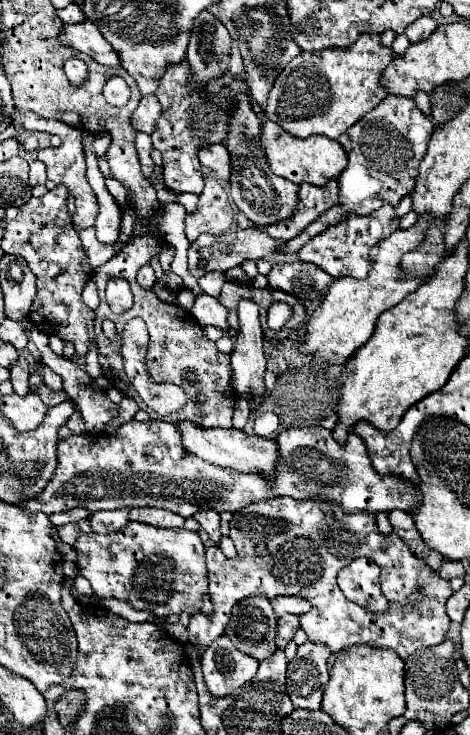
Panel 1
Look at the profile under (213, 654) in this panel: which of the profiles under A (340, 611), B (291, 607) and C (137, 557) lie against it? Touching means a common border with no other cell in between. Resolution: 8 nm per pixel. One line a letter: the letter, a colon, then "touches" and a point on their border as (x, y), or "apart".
A: touches (212, 642)
B: apart
C: apart

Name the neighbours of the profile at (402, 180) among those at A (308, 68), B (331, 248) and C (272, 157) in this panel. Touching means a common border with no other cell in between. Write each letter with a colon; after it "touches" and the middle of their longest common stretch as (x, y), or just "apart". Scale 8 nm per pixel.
A: touches (359, 119)
B: touches (344, 220)
C: touches (346, 157)

